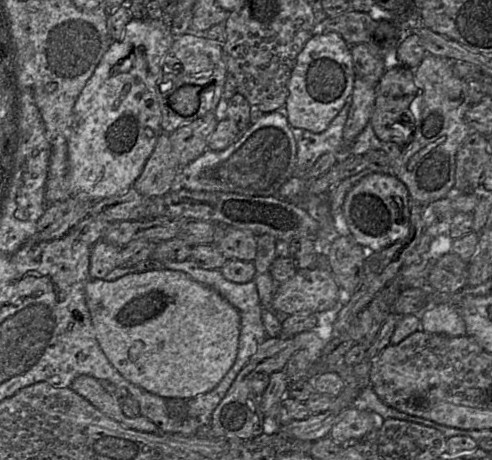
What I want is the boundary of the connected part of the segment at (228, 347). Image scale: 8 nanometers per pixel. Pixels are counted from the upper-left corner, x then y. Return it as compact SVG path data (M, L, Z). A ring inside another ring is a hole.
M168 269L130 273L118 279L106 281L90 278L85 286L86 304L100 348L113 367L129 382L163 398L192 399L212 391L225 377L235 362L238 352L241 317L239 311L215 289L193 280L186 273Z

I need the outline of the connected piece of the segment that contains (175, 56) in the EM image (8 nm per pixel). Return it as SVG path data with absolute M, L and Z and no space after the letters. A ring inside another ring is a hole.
M188 33L177 36L163 59L163 78L160 84L160 109L162 112L161 128L168 134L208 113L214 113L223 94L227 68L224 62L222 45L207 37L197 37ZM185 84L203 87L200 94L200 106L191 116L181 116L169 105L170 95Z

